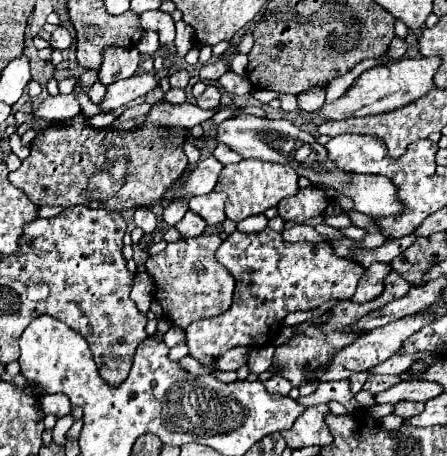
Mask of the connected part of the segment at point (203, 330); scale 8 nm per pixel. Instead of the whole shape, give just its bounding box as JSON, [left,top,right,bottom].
[185,228,365,366]

